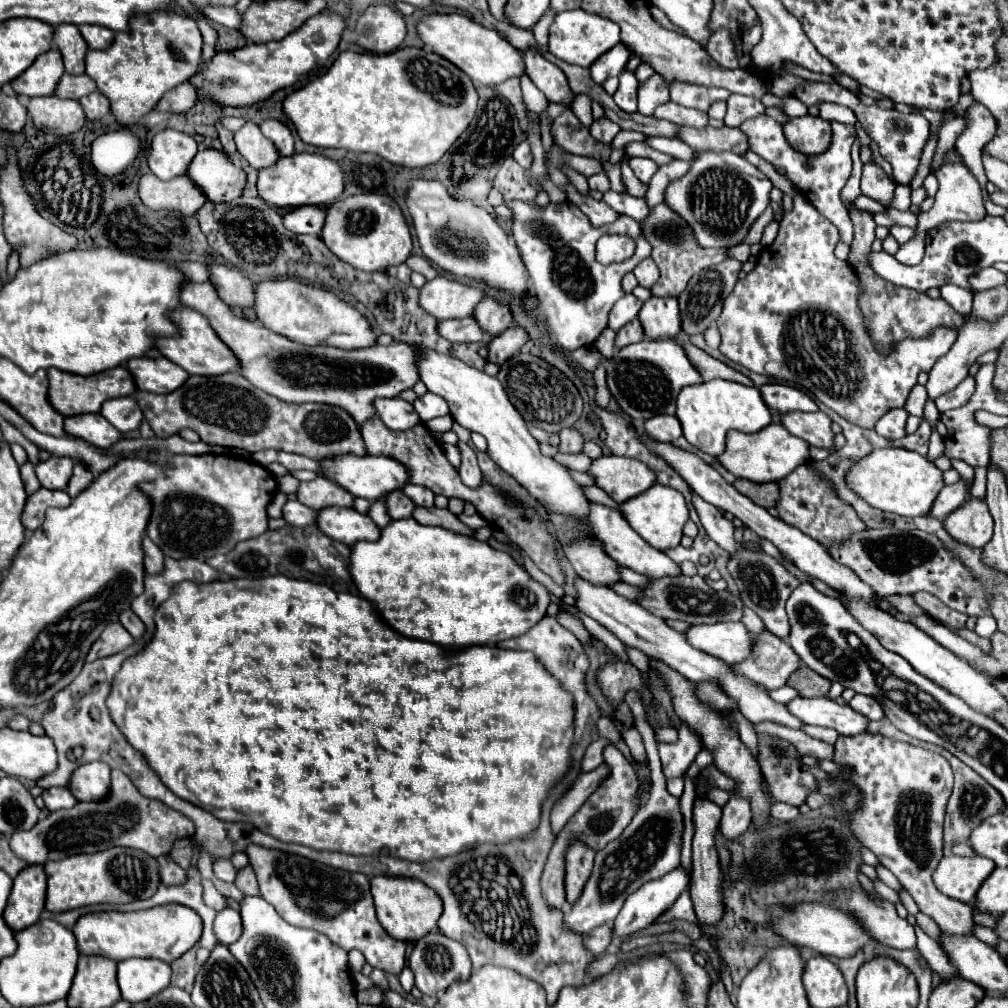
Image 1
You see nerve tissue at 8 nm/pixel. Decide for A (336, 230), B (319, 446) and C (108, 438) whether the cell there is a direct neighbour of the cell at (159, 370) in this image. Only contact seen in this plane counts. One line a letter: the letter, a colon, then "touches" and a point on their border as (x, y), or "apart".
A: apart
B: touches (164, 393)
C: apart

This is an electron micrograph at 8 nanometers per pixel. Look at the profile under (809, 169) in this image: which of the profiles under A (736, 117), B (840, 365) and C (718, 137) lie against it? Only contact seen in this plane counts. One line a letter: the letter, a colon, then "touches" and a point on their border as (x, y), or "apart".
A: touches (751, 118)
B: touches (821, 214)
C: touches (747, 137)

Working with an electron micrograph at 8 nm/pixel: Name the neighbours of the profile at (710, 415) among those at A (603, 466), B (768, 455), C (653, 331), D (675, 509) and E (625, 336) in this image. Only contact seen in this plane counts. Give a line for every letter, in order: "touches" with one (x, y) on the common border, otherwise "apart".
A: apart
B: touches (742, 432)
C: apart
D: apart
E: apart

